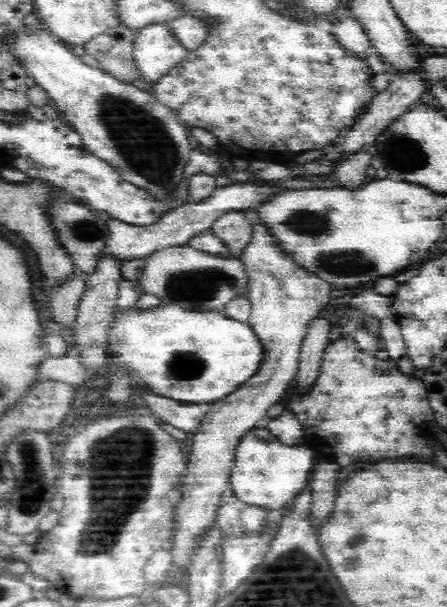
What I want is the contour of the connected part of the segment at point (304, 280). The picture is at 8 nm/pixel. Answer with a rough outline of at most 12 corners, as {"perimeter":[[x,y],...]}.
{"perimeter":[[261,228],[241,261],[256,372],[189,436],[167,584],[216,521],[237,444],[283,402],[329,282]]}

